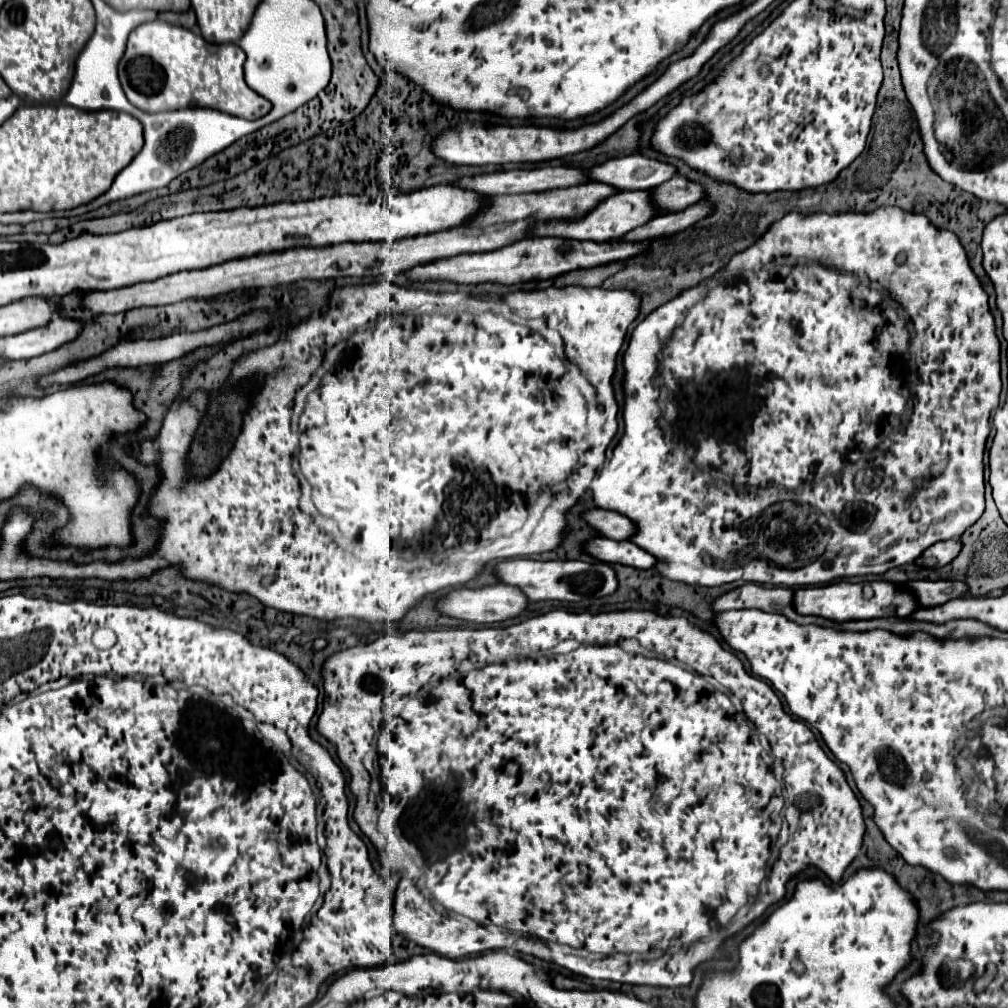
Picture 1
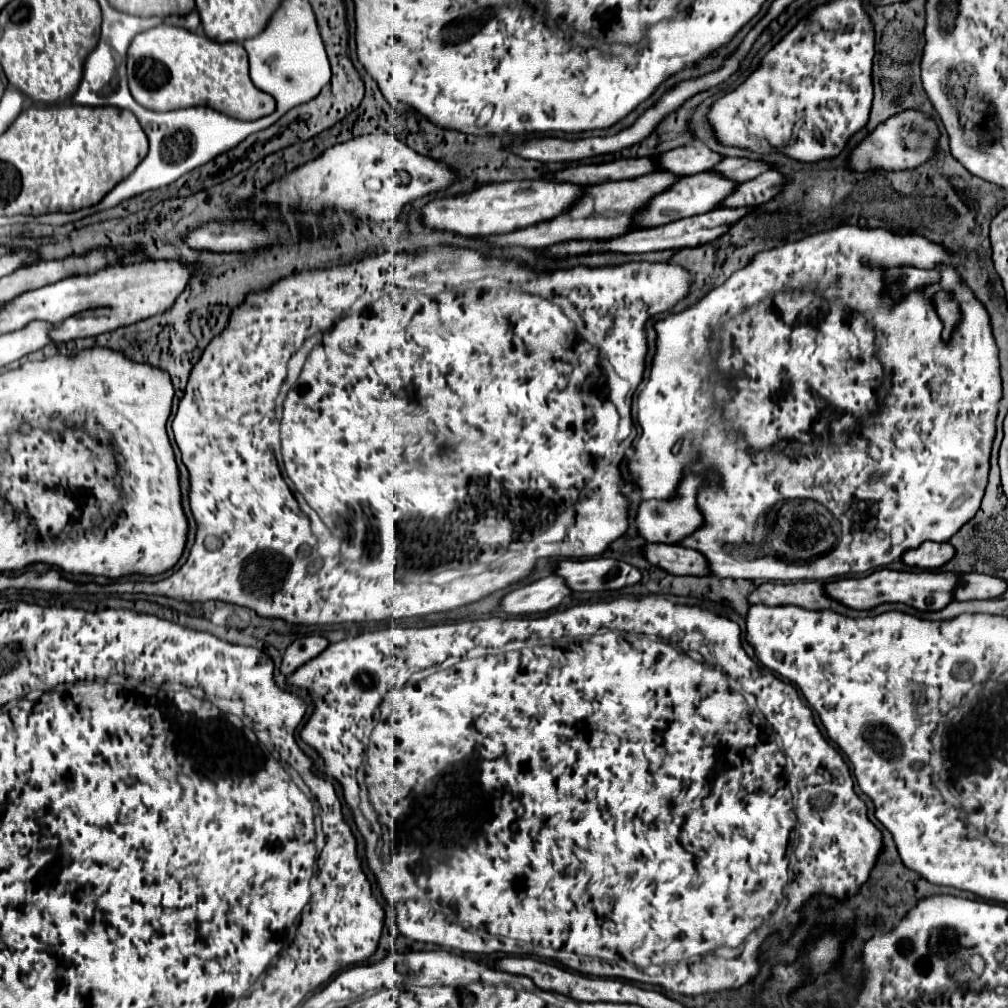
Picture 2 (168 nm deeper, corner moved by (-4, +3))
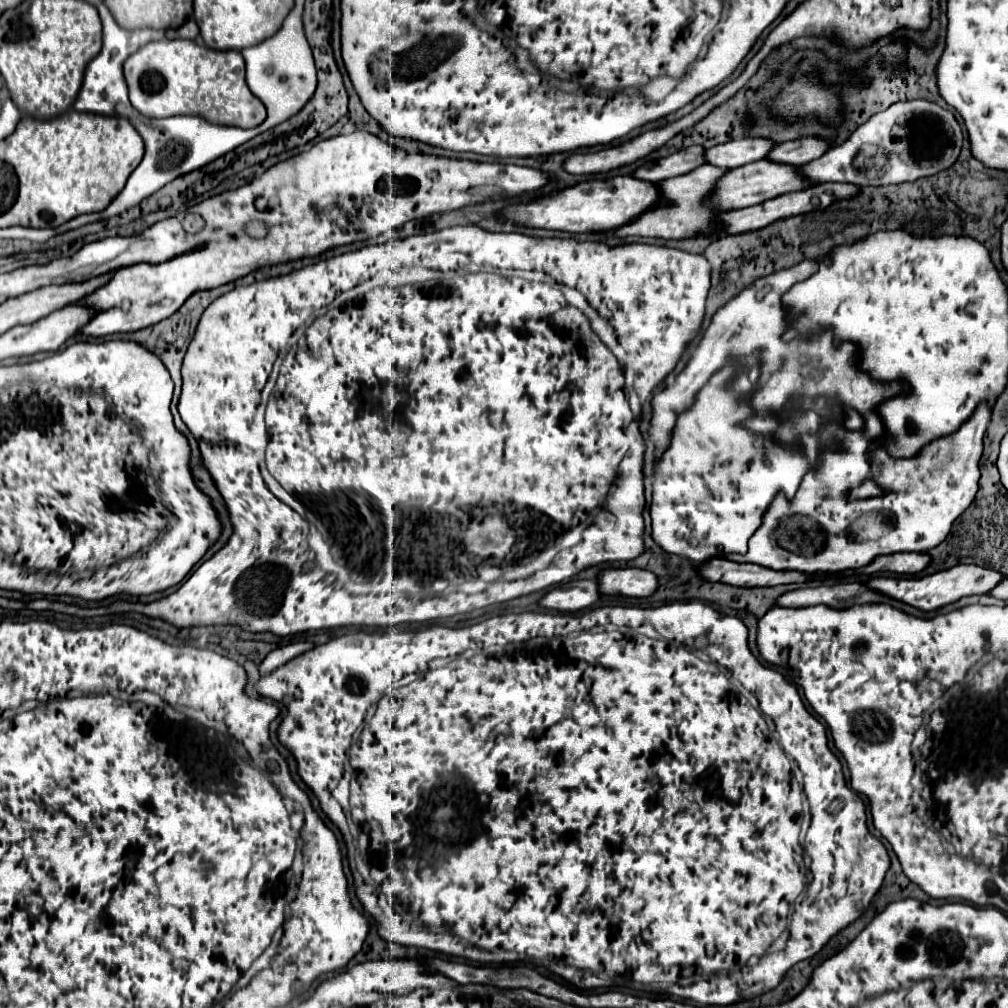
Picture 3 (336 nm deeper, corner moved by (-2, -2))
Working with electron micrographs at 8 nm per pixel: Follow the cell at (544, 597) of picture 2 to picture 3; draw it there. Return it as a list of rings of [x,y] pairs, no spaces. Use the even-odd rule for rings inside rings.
[[[569,580],[549,590],[539,600],[539,606],[557,612],[577,612],[589,608],[597,600],[599,600],[599,592],[593,580]]]

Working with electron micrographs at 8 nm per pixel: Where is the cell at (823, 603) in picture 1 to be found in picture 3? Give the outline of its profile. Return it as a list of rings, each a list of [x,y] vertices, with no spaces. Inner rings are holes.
[[[959,564],[959,566],[953,566],[949,570],[941,570],[941,572],[929,574],[925,578],[887,578],[887,576],[877,576],[877,578],[871,578],[867,582],[867,588],[875,590],[879,594],[885,594],[889,598],[901,600],[901,602],[905,602],[905,604],[909,604],[913,608],[923,610],[923,612],[931,612],[931,610],[937,610],[937,608],[947,606],[951,602],[957,602],[963,596],[985,594],[991,588],[995,588],[1001,578],[1003,576],[999,572],[995,572],[995,570],[987,570],[987,568],[973,566],[973,564],[969,564],[969,566],[967,564]]]

